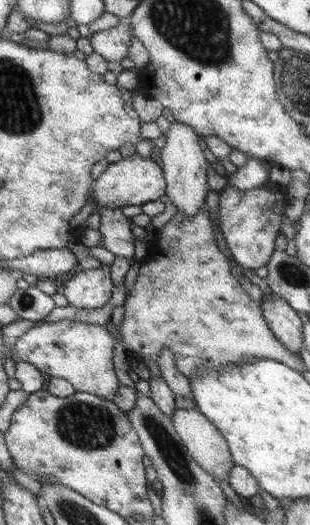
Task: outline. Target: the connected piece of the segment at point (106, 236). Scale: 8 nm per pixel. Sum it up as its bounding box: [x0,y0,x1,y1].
[100,208,135,262]

